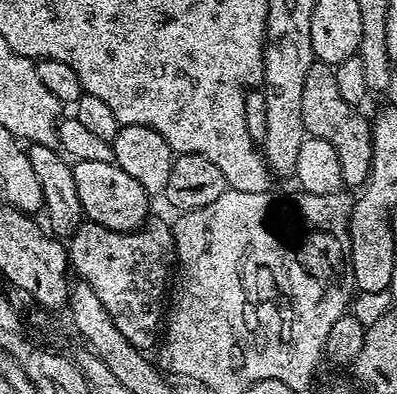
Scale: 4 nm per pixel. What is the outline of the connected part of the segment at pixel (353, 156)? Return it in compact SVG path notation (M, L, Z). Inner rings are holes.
M314 60L307 80L303 83L303 127L306 134L319 139L327 139L339 155L341 180L346 186L361 187L369 180L372 167L372 133L370 122L361 114L356 105L347 103L335 84L335 68Z

